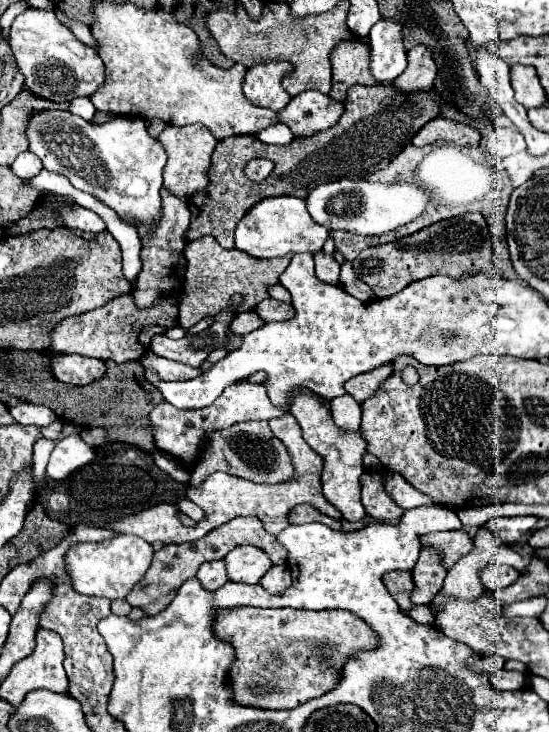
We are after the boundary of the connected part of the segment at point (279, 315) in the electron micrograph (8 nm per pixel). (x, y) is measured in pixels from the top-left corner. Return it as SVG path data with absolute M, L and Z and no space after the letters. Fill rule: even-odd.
M267 298L267 300L261 300L261 304L257 304L255 308L257 316L263 320L263 322L281 322L281 320L289 320L293 318L293 306L289 302L279 302L279 300L273 300L273 298Z

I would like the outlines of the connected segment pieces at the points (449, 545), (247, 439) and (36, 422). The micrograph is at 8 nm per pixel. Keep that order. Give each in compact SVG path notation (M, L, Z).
M451 530L451 532L433 532L421 538L423 546L433 546L443 552L443 562L451 568L461 556L465 556L473 547L473 540L465 530Z
M241 422L241 424L235 424L227 430L213 432L209 436L207 446L209 448L203 452L201 462L191 472L189 486L193 486L193 488L203 484L205 478L213 472L227 472L231 476L245 478L245 480L251 480L257 484L279 484L279 482L291 480L291 476L295 472L285 444L281 444L273 436L267 422Z
M25 402L25 404L9 408L9 412L23 426L33 424L33 426L41 428L41 426L47 426L47 424L51 424L51 422L57 420L57 416L47 406L39 406L39 404L27 404Z

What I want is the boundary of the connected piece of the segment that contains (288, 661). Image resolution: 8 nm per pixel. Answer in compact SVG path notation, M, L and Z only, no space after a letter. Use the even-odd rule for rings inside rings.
M235 606L219 608L219 616L213 620L213 634L225 640L235 650L235 664L229 668L229 688L233 690L233 702L241 706L255 706L265 710L291 710L307 700L323 696L337 686L345 662L359 650L375 650L379 646L377 634L365 624L365 620L349 614L347 610L295 610L295 608L253 608Z

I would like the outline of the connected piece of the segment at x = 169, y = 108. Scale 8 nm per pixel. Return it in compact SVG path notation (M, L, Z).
M97 2L93 6L95 22L91 24L93 38L97 40L97 54L105 64L105 82L89 98L97 110L113 112L119 116L139 116L139 118L159 118L173 126L197 124L201 122L211 130L219 140L239 134L255 134L271 124L277 124L277 114L269 108L259 108L251 104L241 90L247 68L243 64L233 64L223 70L207 60L201 50L201 40L195 36L195 30L177 22L173 14L155 6L151 10L135 8L135 4L115 4L115 2Z

